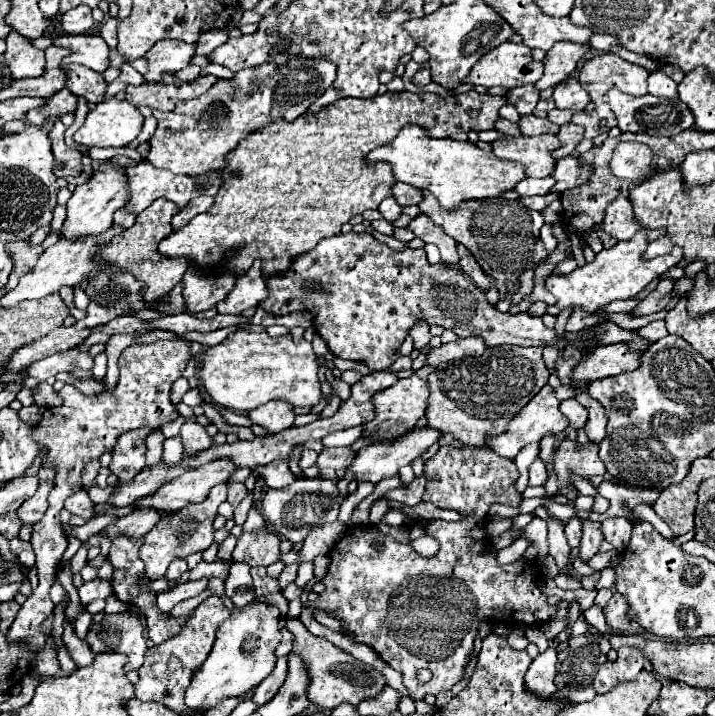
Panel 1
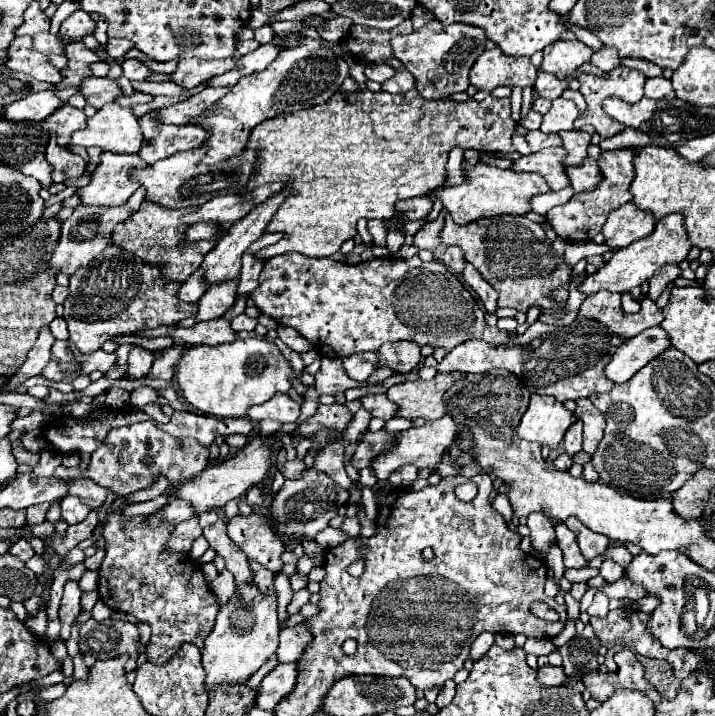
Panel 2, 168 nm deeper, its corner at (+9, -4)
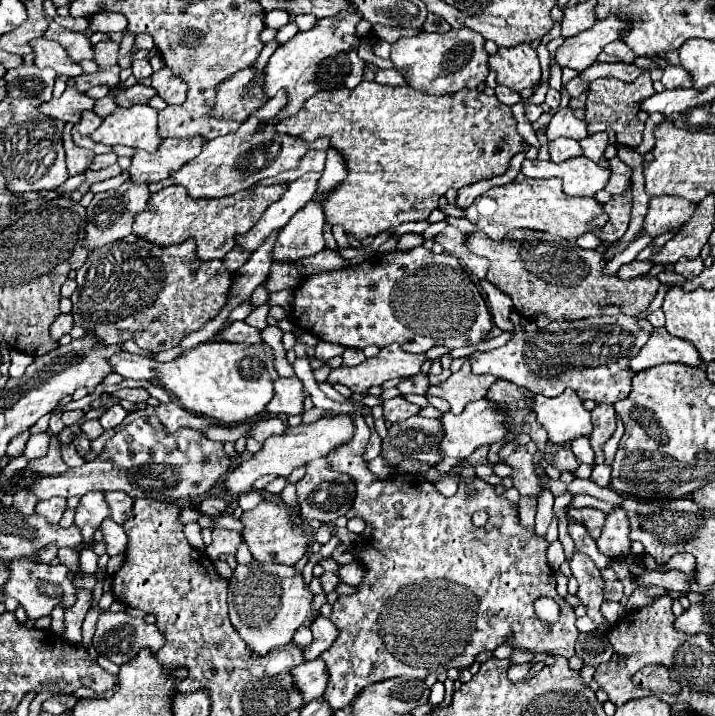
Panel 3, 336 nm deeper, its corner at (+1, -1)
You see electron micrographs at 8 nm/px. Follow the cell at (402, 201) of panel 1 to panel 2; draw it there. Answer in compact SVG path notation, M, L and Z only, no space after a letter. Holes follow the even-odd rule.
M426 196L426 198L414 198L414 200L404 200L404 202L398 202L396 210L402 210L400 218L404 220L420 220L424 216L430 214L432 210L432 200Z

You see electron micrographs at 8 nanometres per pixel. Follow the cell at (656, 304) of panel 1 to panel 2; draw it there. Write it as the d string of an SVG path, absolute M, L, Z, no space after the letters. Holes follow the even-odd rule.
M664 266L664 268L660 268L652 278L650 278L650 292L648 292L648 298L650 300L656 300L660 294L662 294L662 290L670 284L670 282L674 282L678 276L682 274L682 270L678 268L678 266Z

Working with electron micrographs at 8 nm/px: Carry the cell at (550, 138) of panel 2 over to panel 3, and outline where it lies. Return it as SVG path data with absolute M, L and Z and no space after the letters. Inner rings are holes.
M558 137L558 139L550 141L550 159L552 161L560 163L560 161L564 161L568 157L576 157L576 155L582 155L578 141L568 139L568 137Z

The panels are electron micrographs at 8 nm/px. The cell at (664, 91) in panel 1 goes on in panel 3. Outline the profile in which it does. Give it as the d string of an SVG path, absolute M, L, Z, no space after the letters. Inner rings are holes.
M668 65L664 69L664 75L662 75L662 85L666 89L686 89L686 87L692 87L692 79L688 79L688 73L684 71L684 67L674 67L674 65Z

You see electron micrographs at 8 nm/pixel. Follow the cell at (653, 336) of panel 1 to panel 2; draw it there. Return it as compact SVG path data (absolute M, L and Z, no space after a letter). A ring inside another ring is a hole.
M660 326L648 328L640 332L638 336L626 340L620 350L614 354L612 362L606 366L606 376L612 378L612 382L620 384L630 380L642 366L646 366L650 360L660 356L660 352L670 348L670 338L664 334Z

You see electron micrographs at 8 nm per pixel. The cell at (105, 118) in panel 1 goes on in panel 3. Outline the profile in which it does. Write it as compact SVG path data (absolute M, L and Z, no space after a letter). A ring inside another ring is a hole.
M132 105L128 109L118 107L114 113L104 117L102 125L90 135L92 141L104 143L104 145L128 145L144 151L156 151L156 145L162 143L158 137L158 125L156 125L156 109L148 105Z

